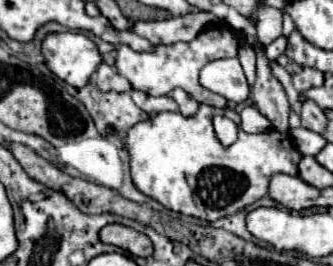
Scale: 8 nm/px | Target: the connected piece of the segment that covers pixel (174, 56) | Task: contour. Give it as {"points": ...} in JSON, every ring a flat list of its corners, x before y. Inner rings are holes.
{"points":[[217,24,213,28,205,28,205,32,197,34,197,38,191,40,191,42,183,42,183,44,175,42,175,44,169,44,169,46,159,44,151,52,135,52,127,44,121,44,117,48,117,66,115,68,121,76,125,76,131,82,131,86,135,90,147,92,151,96,165,96,175,88,183,88,187,94,191,94,201,104,225,108,227,100,223,96,213,94,199,84,199,72,207,62,227,58,231,54,237,56,241,42,243,42,241,34,235,36,233,28,229,28,225,24]]}

